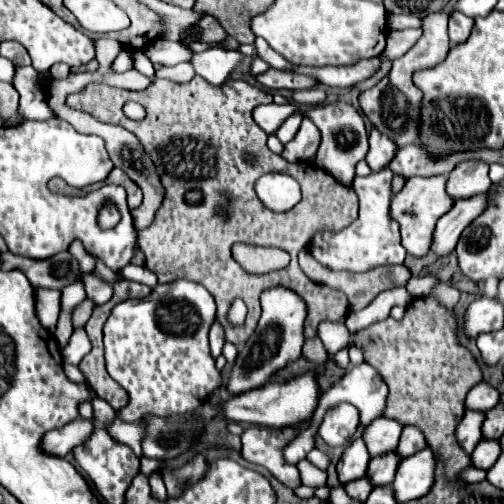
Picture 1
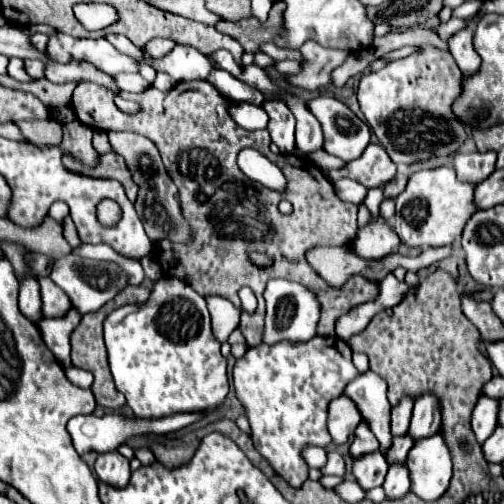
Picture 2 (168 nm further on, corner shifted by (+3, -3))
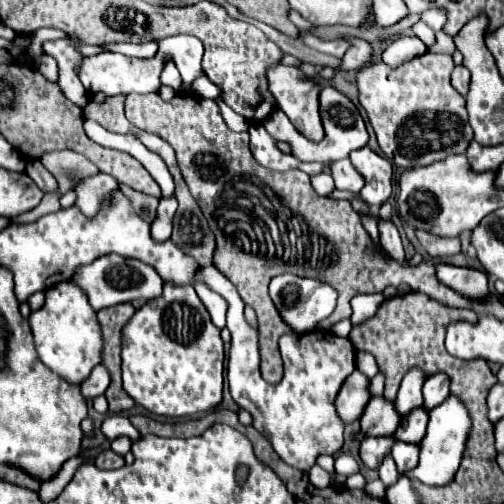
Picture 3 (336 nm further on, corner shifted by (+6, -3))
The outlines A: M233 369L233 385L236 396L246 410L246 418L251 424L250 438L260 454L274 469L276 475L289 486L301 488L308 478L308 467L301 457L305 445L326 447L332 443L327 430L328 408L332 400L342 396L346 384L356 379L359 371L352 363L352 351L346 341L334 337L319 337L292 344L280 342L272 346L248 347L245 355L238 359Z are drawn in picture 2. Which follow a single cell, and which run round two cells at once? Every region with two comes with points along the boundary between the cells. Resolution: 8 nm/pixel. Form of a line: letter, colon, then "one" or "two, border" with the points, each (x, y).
A: one

